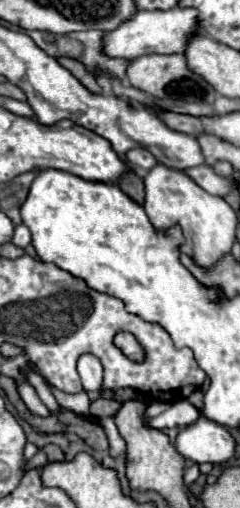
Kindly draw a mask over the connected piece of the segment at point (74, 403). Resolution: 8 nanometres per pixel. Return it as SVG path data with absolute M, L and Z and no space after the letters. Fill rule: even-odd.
M49 384L49 390L51 390L51 394L57 398L57 402L63 406L63 408L67 408L67 410L73 410L75 414L83 414L83 416L87 416L89 414L89 396L87 396L87 392L77 392L77 394L65 394L63 390L57 390L55 386L51 386Z

